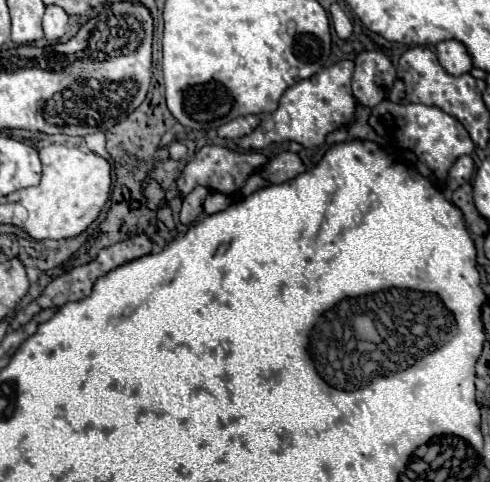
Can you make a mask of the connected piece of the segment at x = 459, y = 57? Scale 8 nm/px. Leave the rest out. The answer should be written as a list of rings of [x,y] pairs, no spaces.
[[[444,40],[444,42],[436,44],[436,56],[438,56],[442,68],[452,76],[460,76],[464,72],[470,72],[470,68],[472,68],[472,60],[470,60],[464,44],[460,44],[458,40]]]

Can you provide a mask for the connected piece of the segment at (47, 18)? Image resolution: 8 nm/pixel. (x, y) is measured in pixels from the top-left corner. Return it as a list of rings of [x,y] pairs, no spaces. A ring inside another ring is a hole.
[[[46,6],[46,14],[44,14],[44,36],[52,42],[60,40],[66,34],[66,26],[68,26],[68,14],[64,8],[60,6]]]

